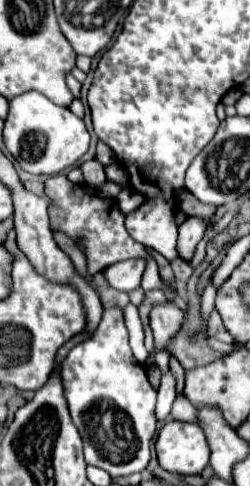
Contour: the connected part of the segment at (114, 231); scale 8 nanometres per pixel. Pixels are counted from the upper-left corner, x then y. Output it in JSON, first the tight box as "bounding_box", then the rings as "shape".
{"bounding_box":[45,174,161,290],"shape":[[[65,174],[51,176],[45,182],[45,196],[51,200],[48,208],[51,230],[67,234],[75,242],[75,246],[85,254],[89,276],[95,276],[97,272],[115,262],[141,258],[145,260],[141,288],[143,290],[161,288],[161,276],[155,258],[149,254],[147,246],[135,242],[129,236],[129,232],[125,230],[125,214],[119,210],[115,200],[101,198],[97,192],[89,192],[85,184],[73,184]]]}

